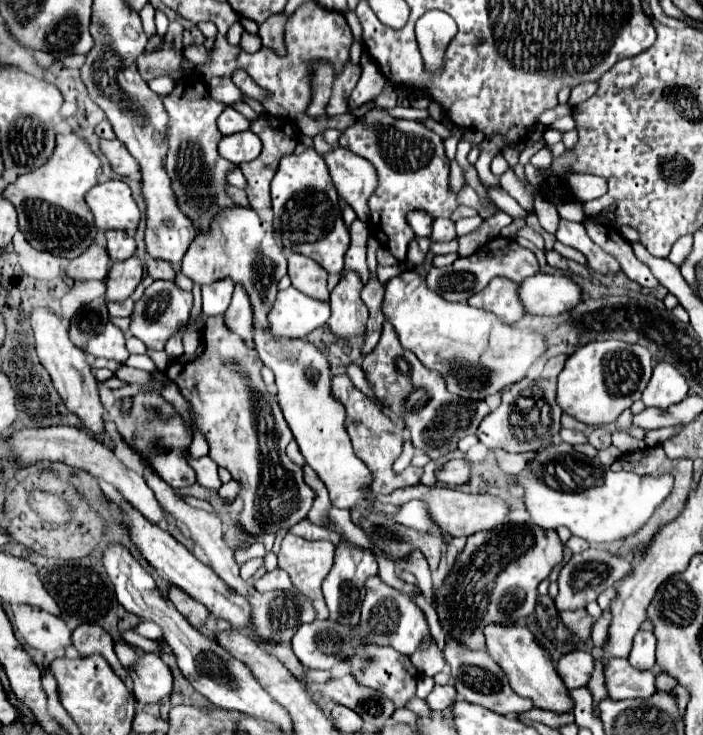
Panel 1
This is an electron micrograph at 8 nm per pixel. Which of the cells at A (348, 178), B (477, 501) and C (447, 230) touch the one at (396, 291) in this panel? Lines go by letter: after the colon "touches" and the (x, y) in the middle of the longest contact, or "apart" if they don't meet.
A: apart
B: apart
C: apart

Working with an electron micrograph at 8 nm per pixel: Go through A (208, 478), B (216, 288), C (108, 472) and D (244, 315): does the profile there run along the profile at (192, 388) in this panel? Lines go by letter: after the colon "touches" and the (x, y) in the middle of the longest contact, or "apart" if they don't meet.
A: touches (213, 459)
B: touches (214, 314)
C: apart
D: touches (236, 334)

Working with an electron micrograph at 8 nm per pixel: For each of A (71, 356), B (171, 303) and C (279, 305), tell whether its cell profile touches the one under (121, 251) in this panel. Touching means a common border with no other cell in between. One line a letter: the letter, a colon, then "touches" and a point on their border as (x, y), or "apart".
A: apart
B: apart
C: apart

